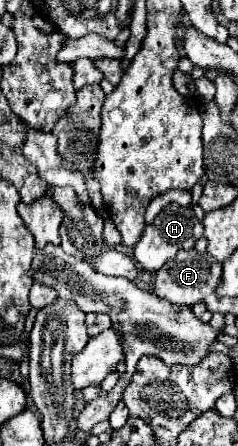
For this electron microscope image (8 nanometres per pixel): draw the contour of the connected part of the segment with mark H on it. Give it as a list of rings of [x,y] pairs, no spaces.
[[[172,202],[172,204],[164,206],[164,210],[154,218],[152,224],[144,226],[142,238],[134,246],[134,258],[136,258],[136,262],[144,270],[156,272],[170,258],[174,258],[174,254],[178,254],[178,250],[190,250],[190,248],[194,248],[194,242],[198,238],[202,238],[202,222],[194,216],[192,208],[182,208],[176,202]]]

